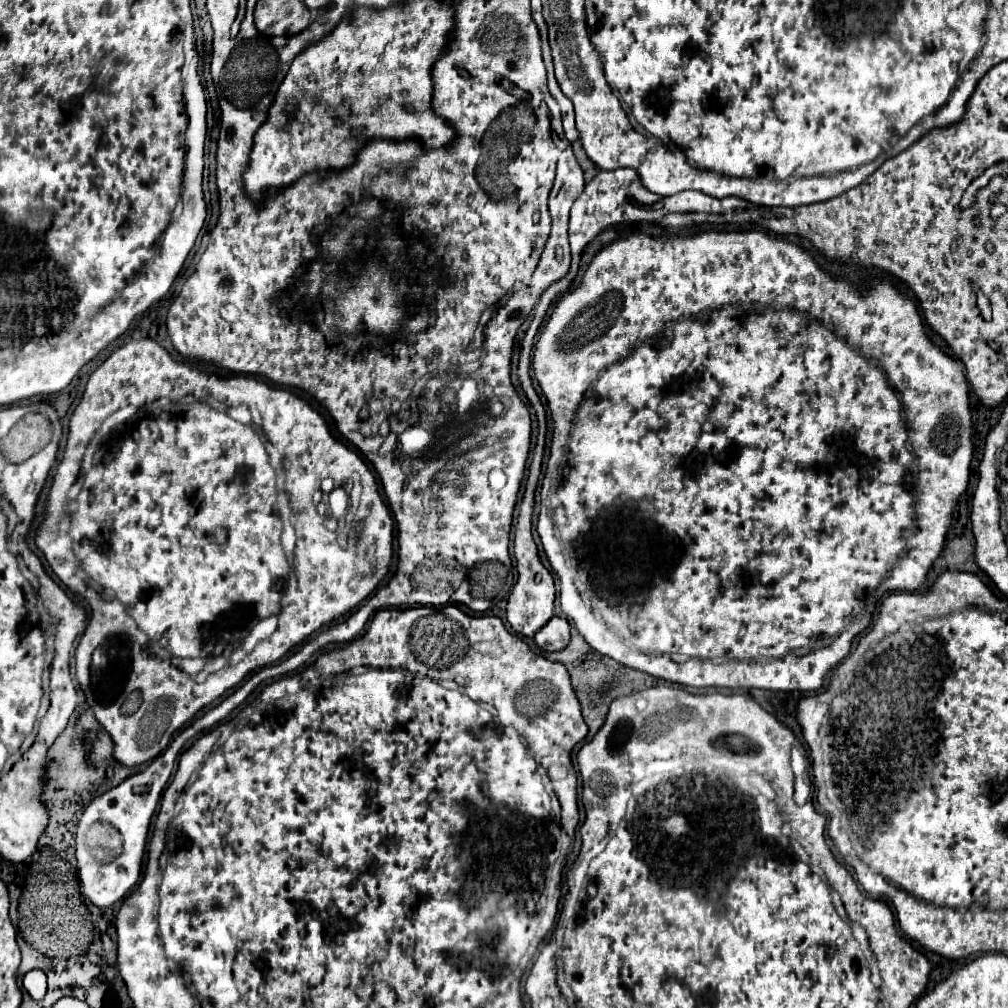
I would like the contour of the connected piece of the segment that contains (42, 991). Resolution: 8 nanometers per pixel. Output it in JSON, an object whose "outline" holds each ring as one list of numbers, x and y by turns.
{"outline":[[32,969,22,977,24,989,30,993,32,999,40,1001,46,995,46,973,42,969]]}

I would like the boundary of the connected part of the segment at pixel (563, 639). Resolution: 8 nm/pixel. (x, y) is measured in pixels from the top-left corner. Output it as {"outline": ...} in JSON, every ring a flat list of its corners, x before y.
{"outline":[[552,617,536,635,534,641,544,651,560,651,570,641,570,625,562,617]]}

